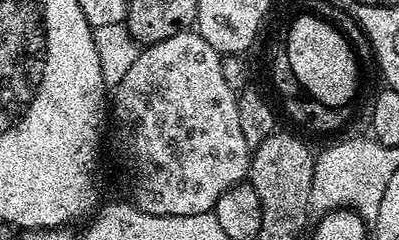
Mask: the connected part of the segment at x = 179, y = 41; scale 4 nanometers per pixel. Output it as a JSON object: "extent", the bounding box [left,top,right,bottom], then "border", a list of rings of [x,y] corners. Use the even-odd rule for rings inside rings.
{"extent":[107,29,251,215],"border":[[[186,29],[175,33],[171,37],[167,37],[163,41],[158,43],[150,43],[144,49],[138,50],[137,56],[135,57],[135,65],[131,65],[131,69],[123,77],[123,81],[119,81],[119,85],[112,92],[111,103],[113,99],[113,136],[108,136],[107,147],[113,150],[113,163],[117,166],[117,175],[121,178],[121,183],[125,186],[128,202],[132,203],[134,207],[139,208],[143,213],[151,213],[152,215],[207,215],[212,212],[213,208],[216,207],[219,197],[223,197],[223,193],[227,193],[227,189],[234,187],[236,183],[242,182],[248,176],[249,173],[249,160],[251,158],[251,149],[247,145],[247,141],[243,137],[243,128],[239,125],[239,109],[237,108],[237,96],[238,92],[231,89],[230,85],[227,85],[226,78],[223,77],[223,65],[222,54],[217,52],[204,40],[203,36],[199,35],[196,30]]]}

